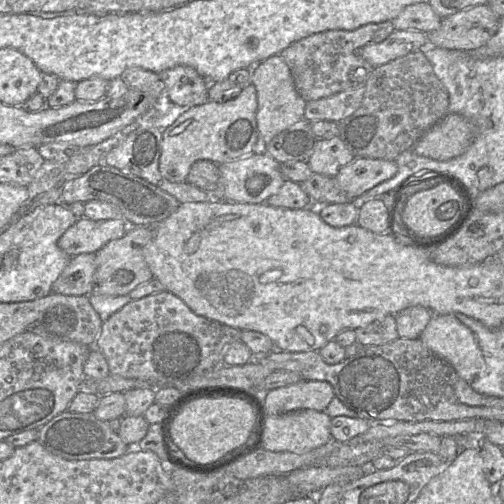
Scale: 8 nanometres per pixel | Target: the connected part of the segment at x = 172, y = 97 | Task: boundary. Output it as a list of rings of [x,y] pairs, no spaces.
[[[177,65],[158,75],[171,103],[188,109],[209,100],[209,83],[193,67]]]

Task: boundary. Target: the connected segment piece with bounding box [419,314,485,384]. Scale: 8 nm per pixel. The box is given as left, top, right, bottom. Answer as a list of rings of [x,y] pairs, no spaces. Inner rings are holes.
[[[433,314],[419,338],[469,384],[485,369],[485,361],[473,332],[454,315]]]

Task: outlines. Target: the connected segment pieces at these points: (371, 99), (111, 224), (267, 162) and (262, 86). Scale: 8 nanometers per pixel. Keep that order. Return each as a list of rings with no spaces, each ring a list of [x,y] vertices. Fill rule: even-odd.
[[[423,51],[409,53],[374,68],[365,86],[366,92],[360,107],[351,116],[337,123],[340,139],[355,158],[394,160],[401,153],[412,149],[428,129],[449,113],[448,91]]]
[[[78,218],[58,240],[58,247],[69,257],[96,253],[112,240],[123,237],[129,229],[124,219],[90,220]]]
[[[261,150],[240,159],[220,164],[220,178],[213,199],[235,203],[261,204],[278,192],[285,181],[280,163]],[[255,175],[264,175],[264,188],[252,195],[246,188],[246,181]]]
[[[274,55],[252,68],[251,84],[257,91],[256,123],[258,149],[265,147],[276,135],[304,119],[306,101],[297,92],[290,69],[280,55]]]

